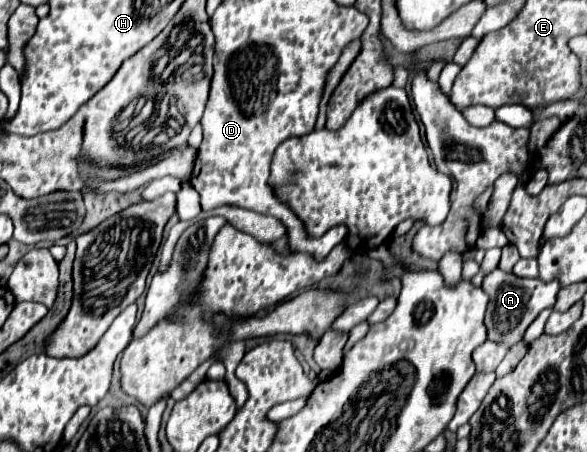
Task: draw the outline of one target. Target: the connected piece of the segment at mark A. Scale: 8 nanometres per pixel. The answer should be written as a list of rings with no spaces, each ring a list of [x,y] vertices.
[[[499,267],[483,277],[481,287],[489,295],[489,305],[485,315],[487,337],[493,341],[503,341],[509,347],[523,339],[525,329],[545,307],[555,305],[557,293],[559,293],[559,283],[555,283],[555,279],[551,283],[543,283],[541,279],[523,279],[523,277],[517,277],[515,273],[505,273]]]

